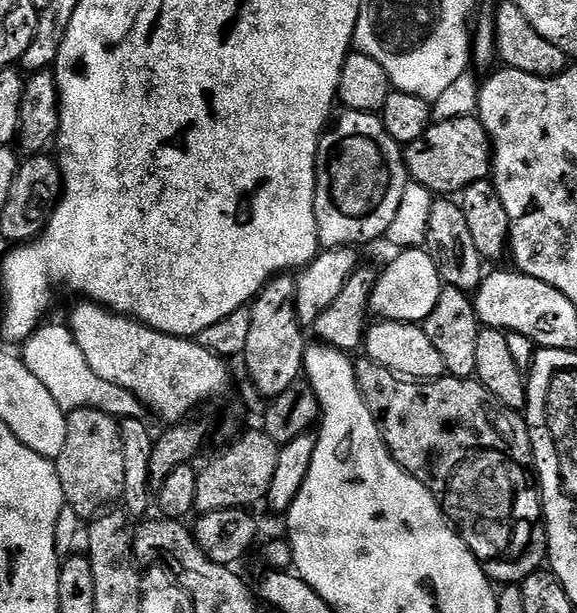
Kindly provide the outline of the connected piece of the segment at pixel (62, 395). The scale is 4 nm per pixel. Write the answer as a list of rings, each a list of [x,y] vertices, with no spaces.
[[[42,324],[23,342],[22,349],[25,350],[20,350],[19,356],[27,370],[47,387],[48,394],[55,399],[62,411],[68,415],[76,409],[94,409],[118,419],[140,418],[143,413],[141,401],[123,387],[115,387],[113,383],[107,383],[107,379],[99,379],[99,375],[87,367],[87,359],[83,351],[79,351],[79,343],[75,343],[68,324],[49,324]]]

